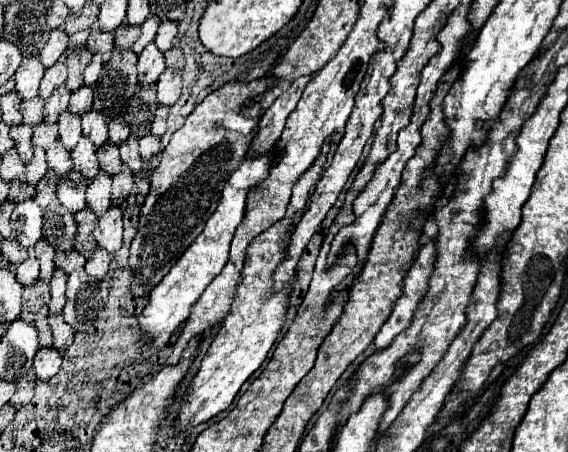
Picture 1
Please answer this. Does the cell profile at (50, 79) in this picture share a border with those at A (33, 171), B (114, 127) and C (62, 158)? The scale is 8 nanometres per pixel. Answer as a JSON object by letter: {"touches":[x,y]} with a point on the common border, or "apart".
{"A":"apart","B":"apart","C":"apart"}

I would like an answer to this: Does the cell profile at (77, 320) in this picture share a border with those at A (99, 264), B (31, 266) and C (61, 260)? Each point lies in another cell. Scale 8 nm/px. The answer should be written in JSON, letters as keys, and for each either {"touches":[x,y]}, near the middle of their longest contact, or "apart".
{"A":{"touches":[90,275]},"B":"apart","C":{"touches":[75,270]}}

